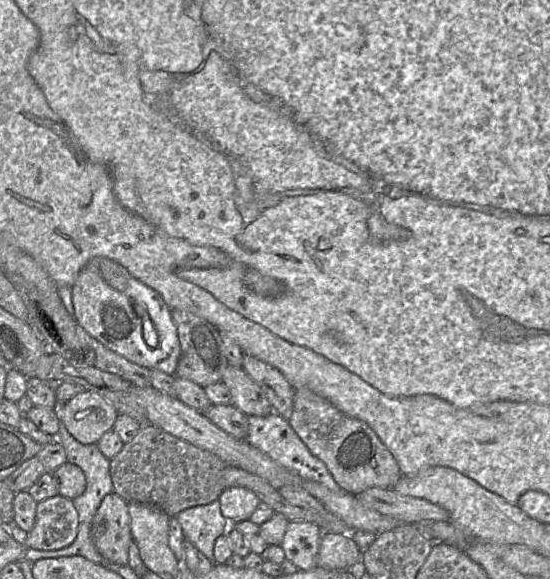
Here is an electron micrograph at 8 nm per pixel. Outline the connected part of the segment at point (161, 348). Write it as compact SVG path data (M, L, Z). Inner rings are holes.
M96 256L82 268L71 287L71 292L74 306L73 316L91 337L133 363L176 376L181 354L177 327L171 315L171 309L157 291L134 278L118 262L107 257Z

